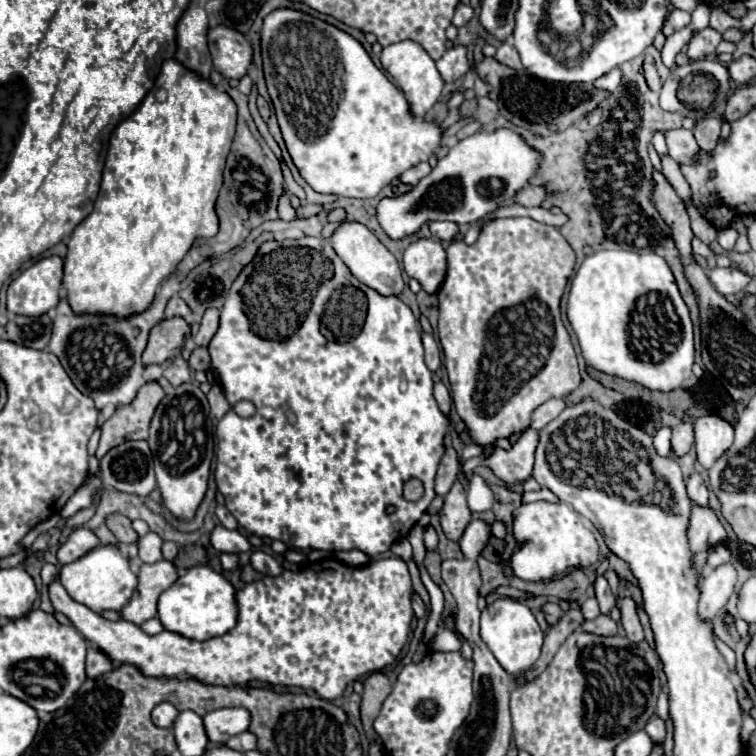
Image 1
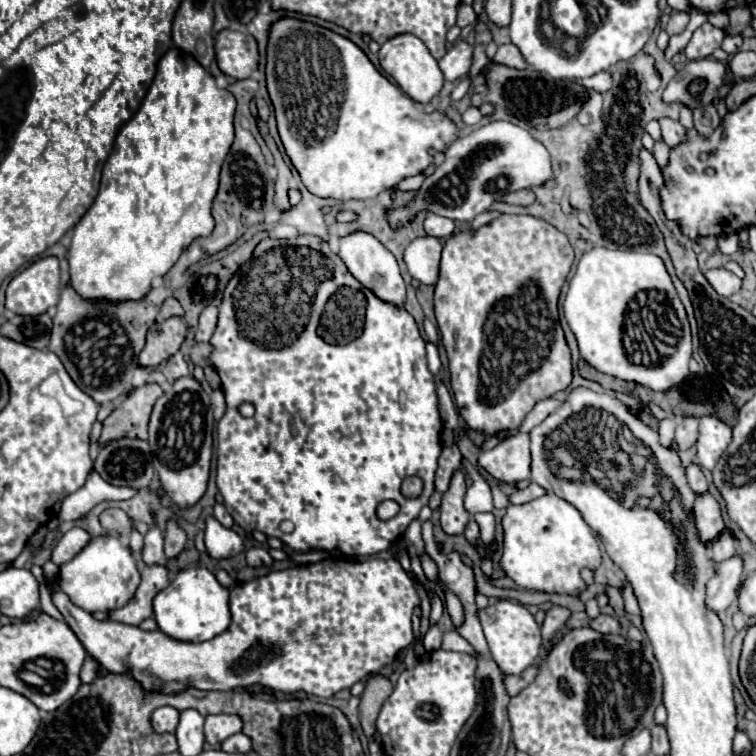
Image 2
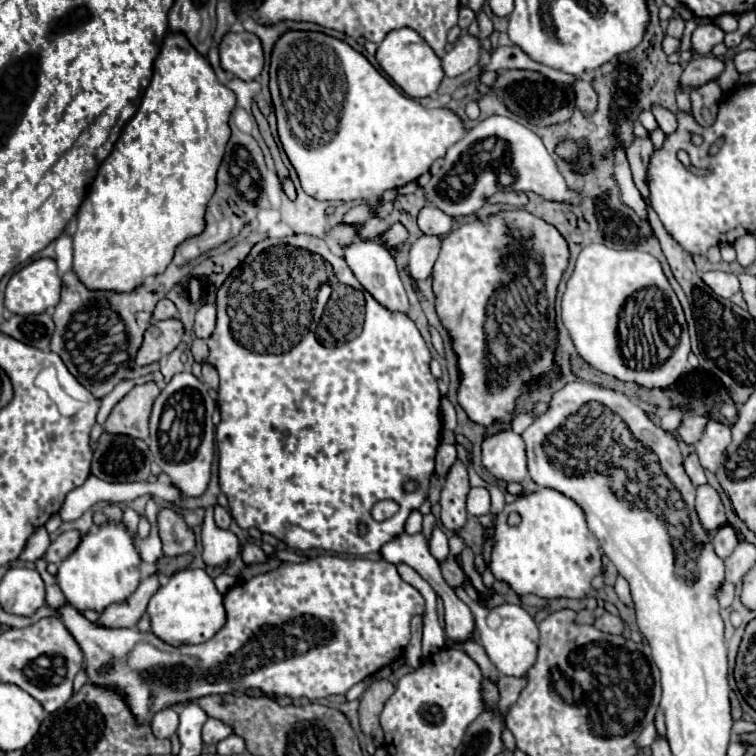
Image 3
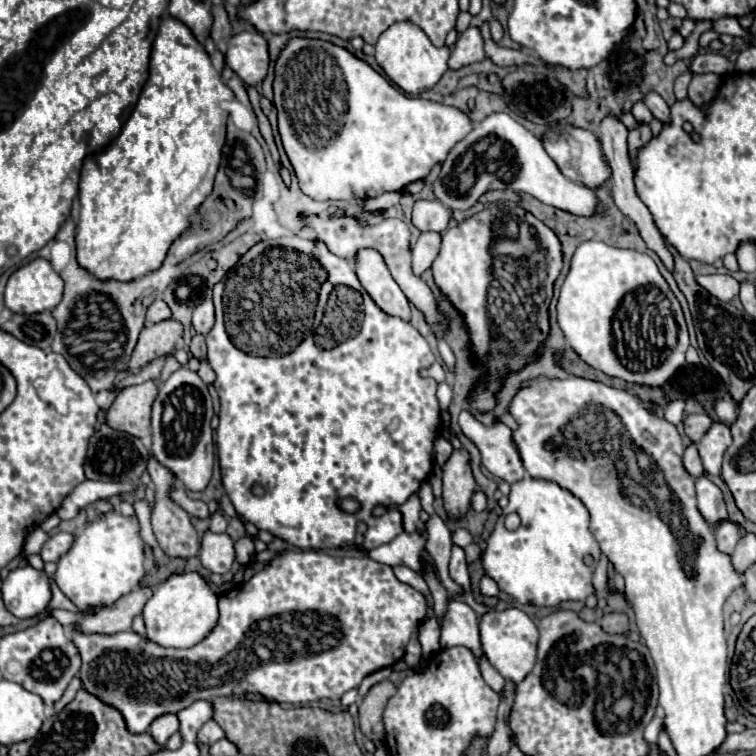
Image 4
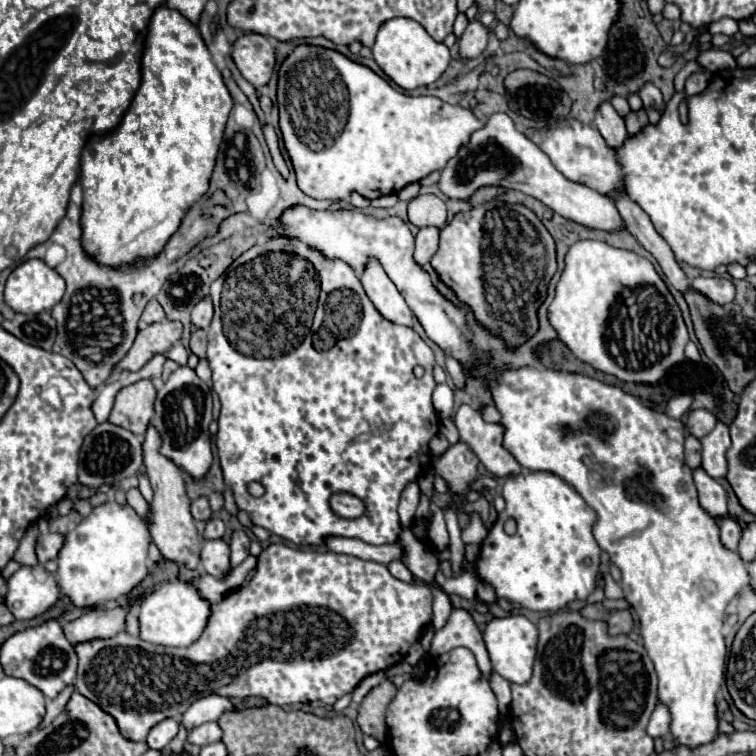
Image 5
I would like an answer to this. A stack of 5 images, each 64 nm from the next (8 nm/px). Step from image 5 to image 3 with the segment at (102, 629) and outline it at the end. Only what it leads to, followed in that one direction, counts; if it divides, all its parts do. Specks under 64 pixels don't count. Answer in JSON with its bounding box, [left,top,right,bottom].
[96,574,158,628]

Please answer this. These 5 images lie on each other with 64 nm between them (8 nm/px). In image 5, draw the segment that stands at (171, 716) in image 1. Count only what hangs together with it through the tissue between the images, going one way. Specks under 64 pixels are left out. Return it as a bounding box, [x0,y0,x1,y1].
[146,718,178,750]

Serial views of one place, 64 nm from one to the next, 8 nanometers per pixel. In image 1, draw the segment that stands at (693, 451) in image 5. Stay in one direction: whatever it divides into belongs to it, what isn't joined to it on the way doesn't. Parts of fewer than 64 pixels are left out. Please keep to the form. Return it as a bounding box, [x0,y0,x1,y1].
[688,472,708,506]

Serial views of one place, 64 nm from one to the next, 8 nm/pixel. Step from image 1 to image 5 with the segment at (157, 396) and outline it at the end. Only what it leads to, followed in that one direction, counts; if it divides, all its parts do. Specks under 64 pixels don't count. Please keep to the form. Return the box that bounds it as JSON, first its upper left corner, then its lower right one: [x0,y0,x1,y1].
[108,380,156,434]

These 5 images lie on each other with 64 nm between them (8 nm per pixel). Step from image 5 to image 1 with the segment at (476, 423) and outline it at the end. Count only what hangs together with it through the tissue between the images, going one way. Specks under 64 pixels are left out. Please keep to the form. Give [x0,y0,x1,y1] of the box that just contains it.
[470,428,538,484]

